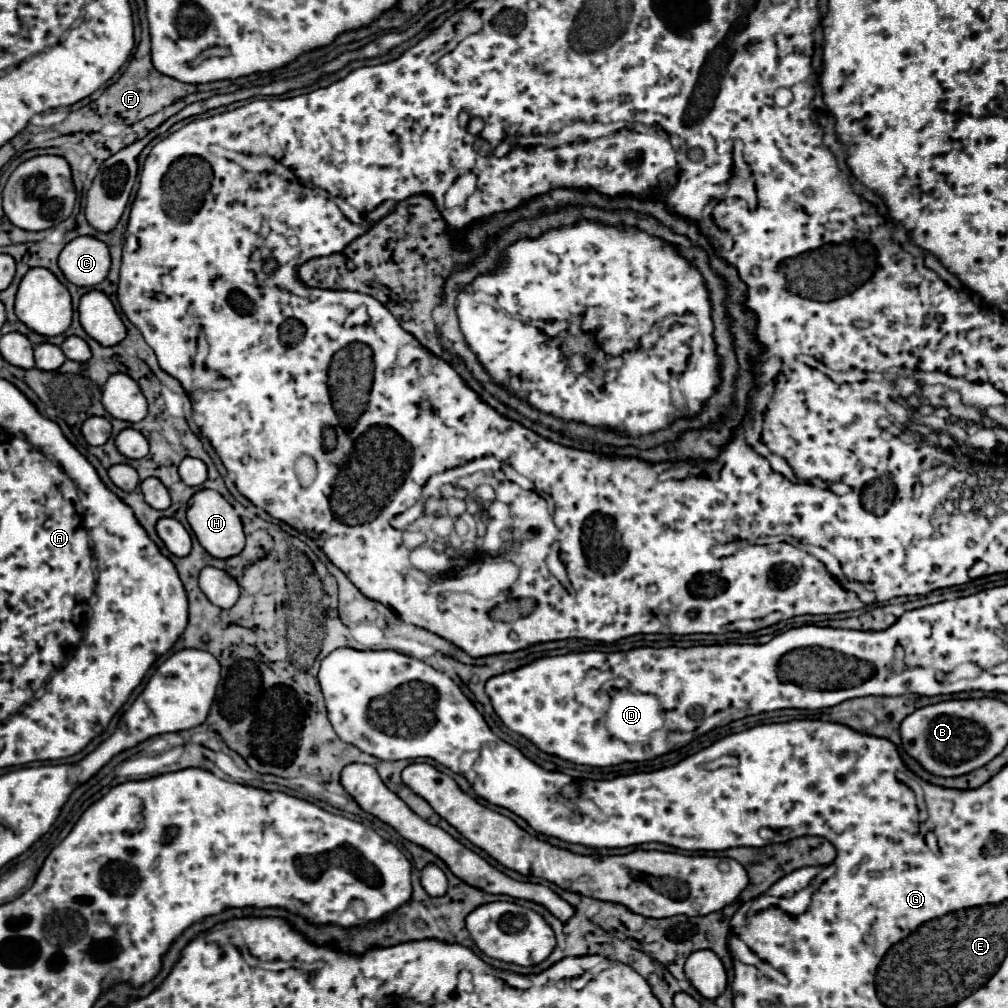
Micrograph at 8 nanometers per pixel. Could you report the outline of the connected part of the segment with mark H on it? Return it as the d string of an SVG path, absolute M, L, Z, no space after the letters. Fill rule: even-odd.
M199 490L191 496L189 508L187 508L187 522L191 530L195 532L199 544L215 558L231 558L237 556L245 546L245 534L241 520L233 506L215 490Z

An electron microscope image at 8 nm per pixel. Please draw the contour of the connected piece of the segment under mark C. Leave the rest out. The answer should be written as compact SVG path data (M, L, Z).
M91 236L71 240L59 254L59 268L75 286L97 286L107 278L109 266L107 244Z

